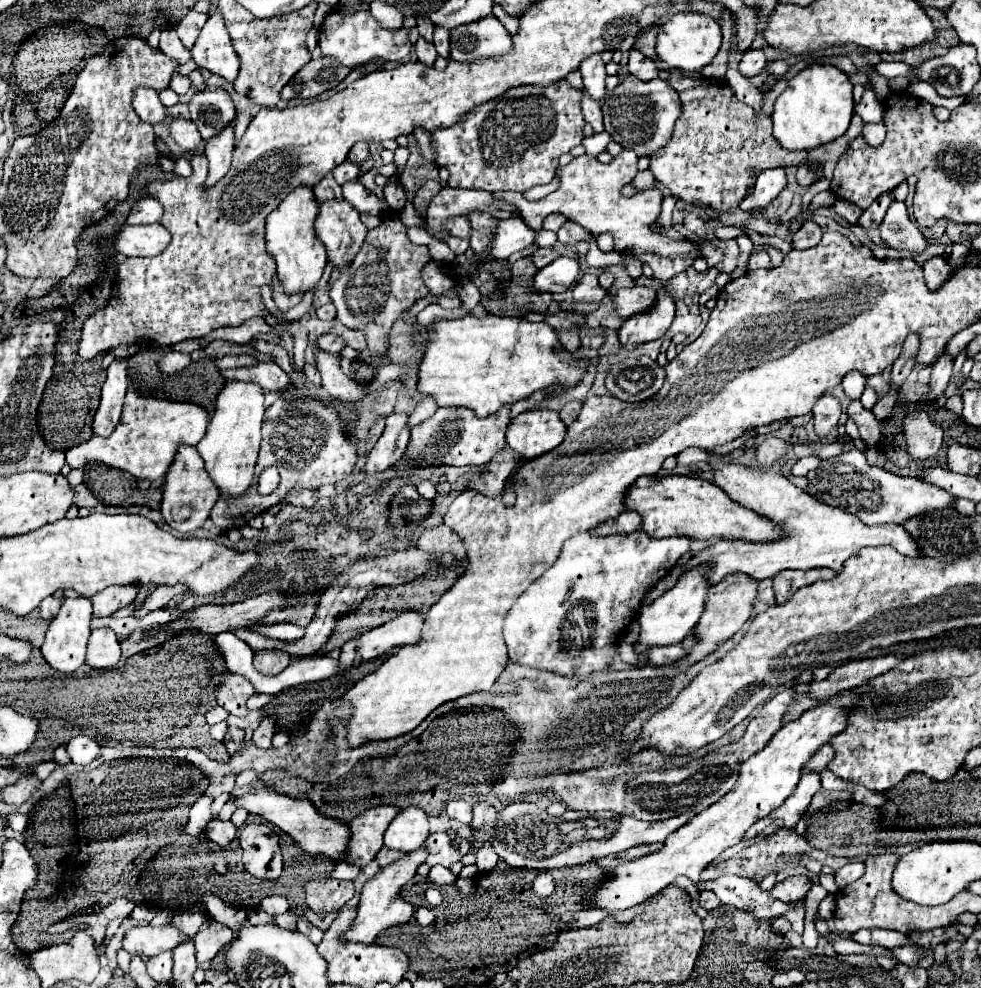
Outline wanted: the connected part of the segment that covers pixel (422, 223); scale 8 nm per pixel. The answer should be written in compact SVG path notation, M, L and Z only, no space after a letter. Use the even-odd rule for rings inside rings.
M407 198L404 208L399 211L398 214L401 222L406 227L424 227L424 229L427 230L426 215L420 217L420 215L416 213L412 198Z

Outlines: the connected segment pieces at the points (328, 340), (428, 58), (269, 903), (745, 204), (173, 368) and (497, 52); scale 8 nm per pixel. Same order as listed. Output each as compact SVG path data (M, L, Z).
M326 333L326 335L320 335L316 339L316 347L320 347L322 351L328 351L328 353L338 353L342 347L346 345L344 339L332 335L332 333Z
M422 37L416 41L416 55L418 55L418 61L424 63L424 65L428 65L428 67L432 67L434 61L436 61L436 57L438 57L434 45L428 43L428 41L422 39Z
M266 897L262 903L260 903L262 911L266 911L270 917L276 917L276 915L282 915L288 911L288 901L286 897Z
M770 169L760 173L754 191L740 203L742 211L752 211L752 209L764 209L770 205L780 191L786 189L786 173L784 169Z
M168 351L168 353L160 359L158 369L160 369L162 375L172 375L172 373L182 371L188 363L190 363L190 355L186 355L186 353L176 353L176 351Z
M484 17L472 25L450 31L450 57L470 63L512 53L512 35L496 17Z

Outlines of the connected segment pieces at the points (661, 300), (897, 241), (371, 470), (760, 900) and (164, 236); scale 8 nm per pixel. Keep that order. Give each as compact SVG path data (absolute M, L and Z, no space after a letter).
M662 285L656 291L656 303L642 313L636 313L634 317L628 317L622 327L618 329L620 343L632 349L634 345L660 339L672 325L676 313L676 301L668 293L668 289Z
M894 201L888 207L888 213L878 229L880 229L882 241L894 249L922 253L926 247L924 235L920 233L918 225L914 221L910 221L904 201Z
M392 413L386 417L386 429L378 443L366 457L366 475L374 477L390 469L406 451L410 441L410 429L406 427L408 415Z
M722 875L714 881L700 881L700 889L710 889L718 895L724 905L732 905L740 911L752 913L756 919L780 917L790 909L790 905L776 901L768 891L758 889L758 883L738 875Z
M162 223L124 225L116 239L116 251L126 257L160 255L170 241L170 233Z

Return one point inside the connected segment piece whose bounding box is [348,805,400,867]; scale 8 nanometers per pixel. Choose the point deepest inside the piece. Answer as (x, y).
(367, 829)

